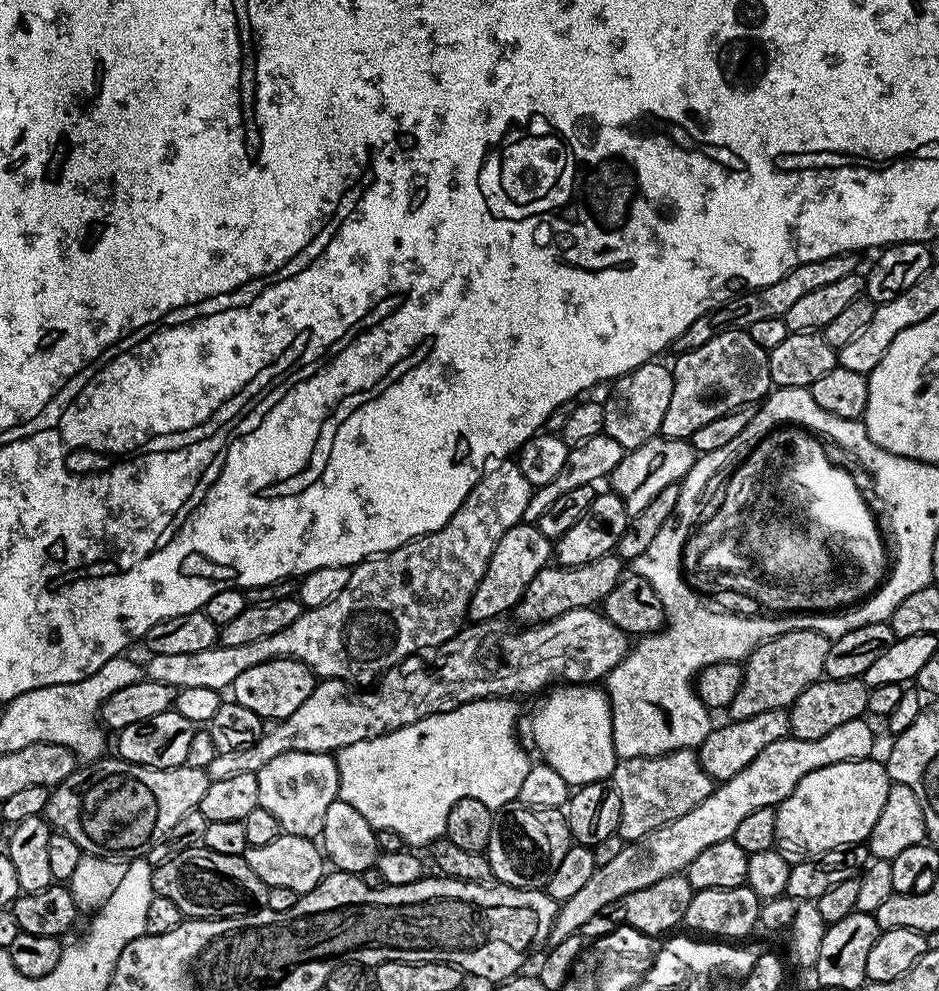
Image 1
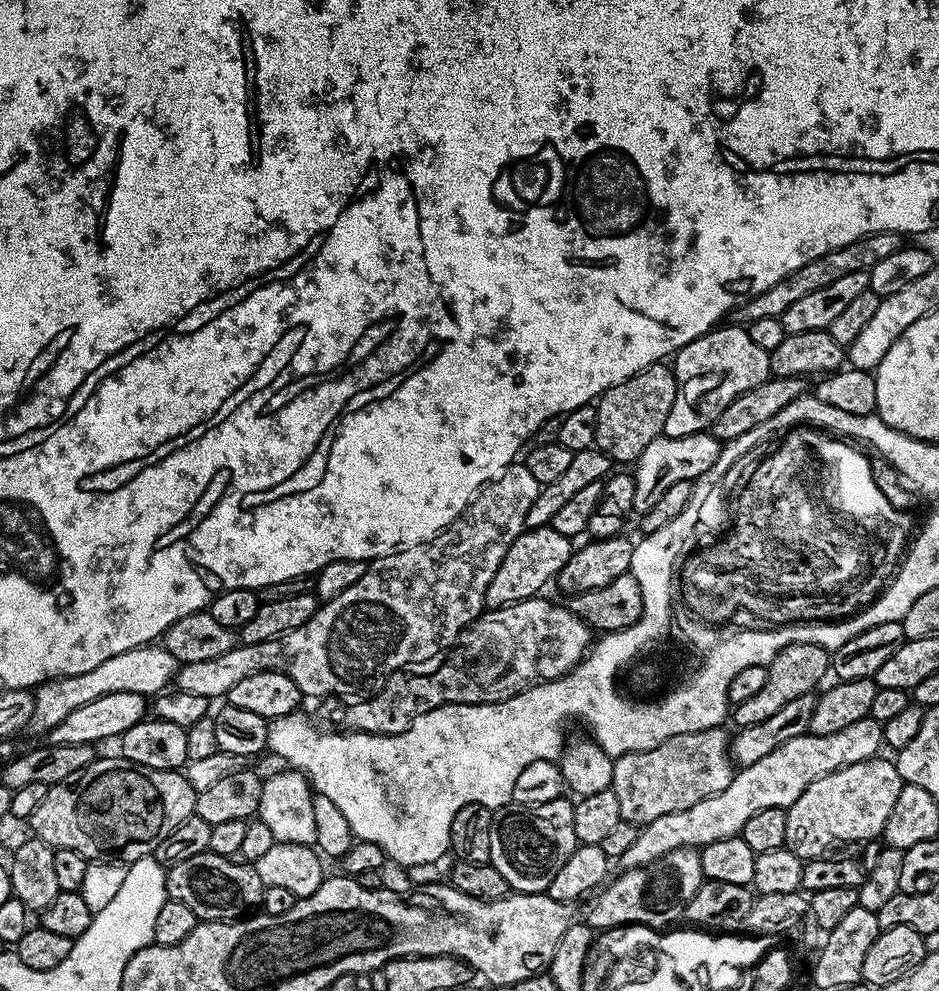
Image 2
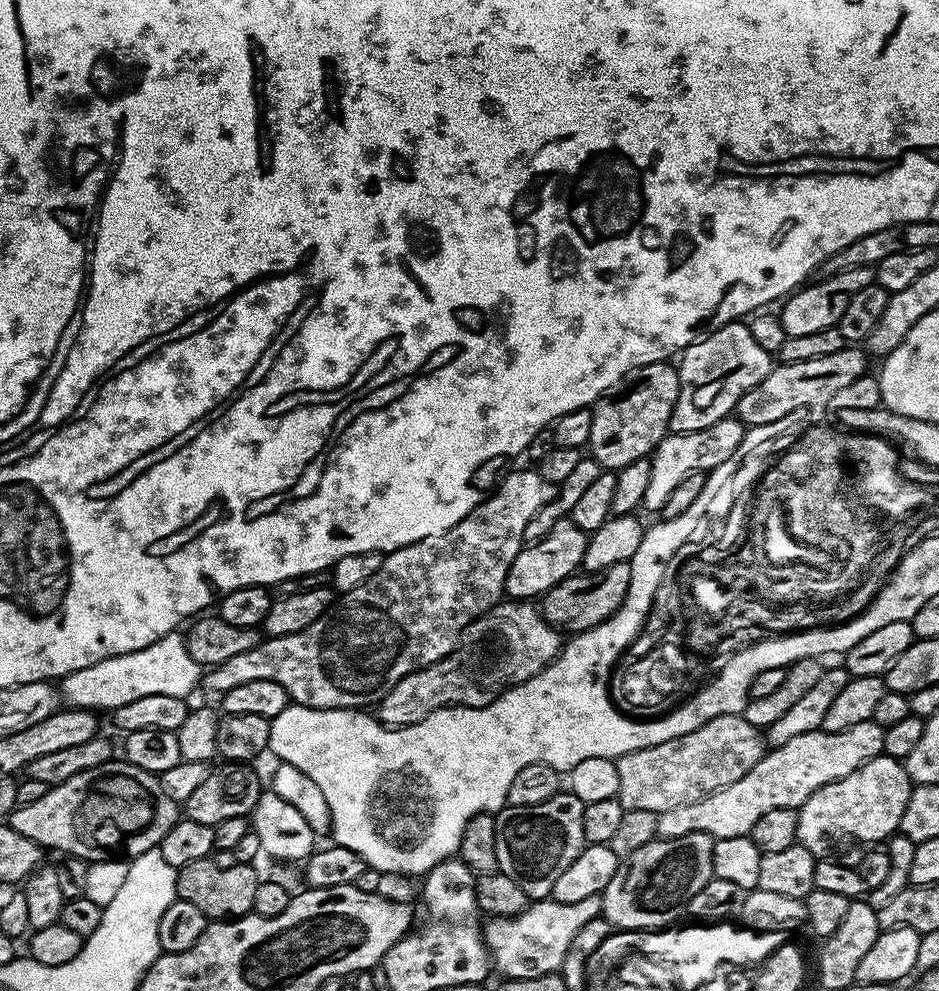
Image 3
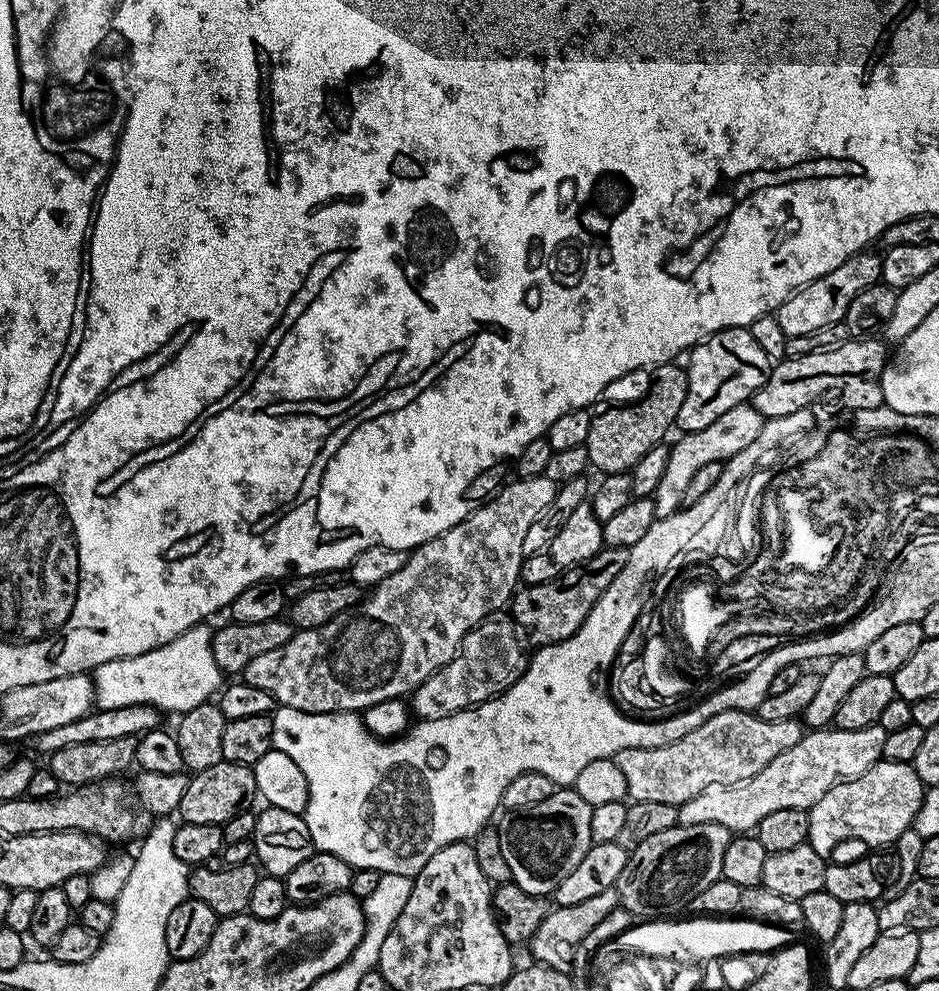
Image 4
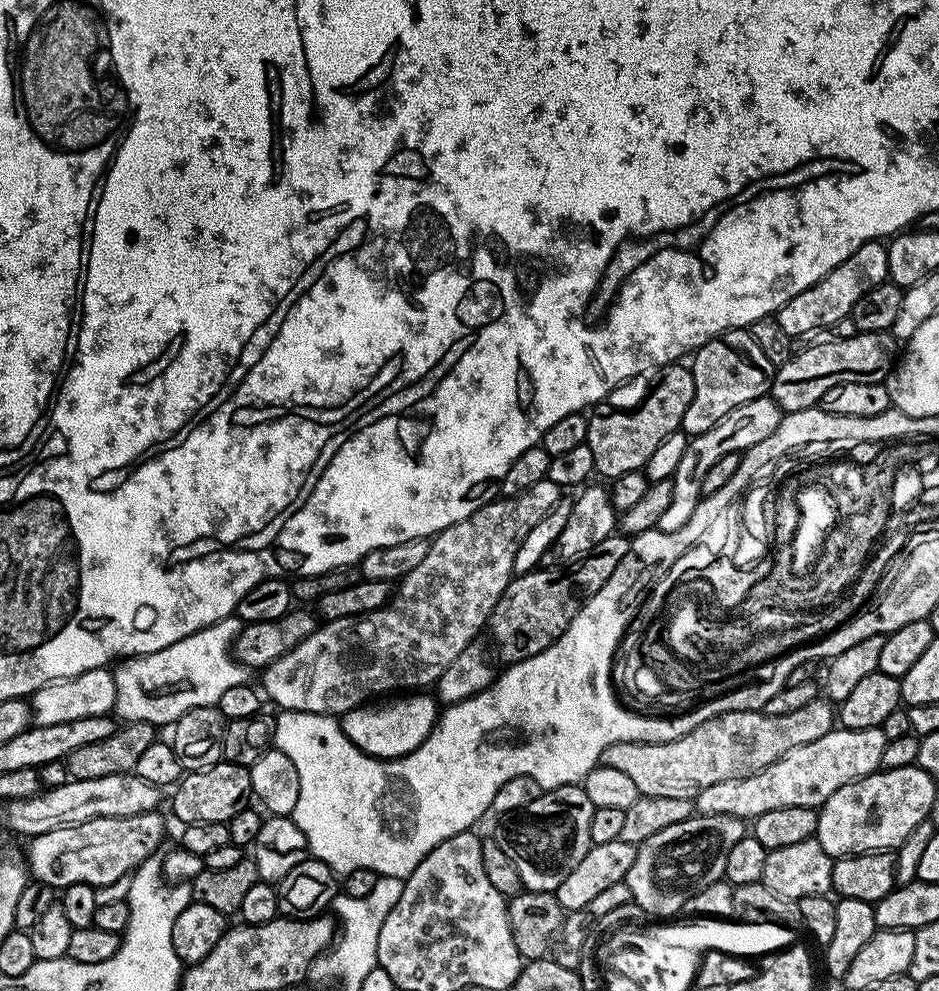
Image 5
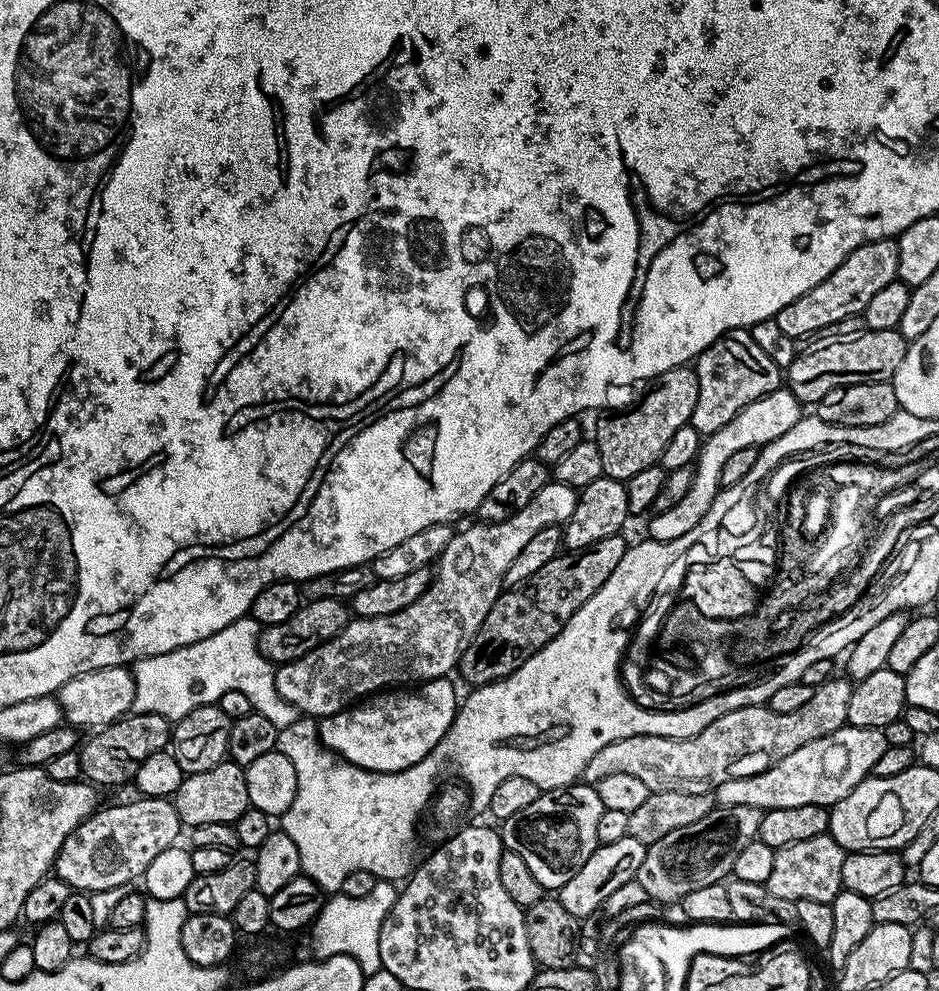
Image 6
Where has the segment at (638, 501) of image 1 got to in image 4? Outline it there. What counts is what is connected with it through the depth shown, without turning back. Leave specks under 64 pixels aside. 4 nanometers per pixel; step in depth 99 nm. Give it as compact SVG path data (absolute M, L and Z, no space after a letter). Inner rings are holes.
M745 402L734 406L734 410L726 410L722 418L714 418L706 430L689 432L681 435L680 441L669 447L670 462L666 462L666 471L662 473L662 482L658 482L654 497L654 510L657 517L672 516L682 508L682 494L686 494L686 486L702 466L709 462L727 462L731 456L746 450L750 442L763 437L764 416L752 408L751 403Z

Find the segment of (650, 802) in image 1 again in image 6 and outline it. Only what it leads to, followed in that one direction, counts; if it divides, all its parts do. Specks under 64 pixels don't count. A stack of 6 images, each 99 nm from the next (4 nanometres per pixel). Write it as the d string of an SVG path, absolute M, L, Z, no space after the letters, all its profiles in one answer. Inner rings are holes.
M847 678L825 680L823 684L815 685L810 699L791 714L778 714L763 704L746 706L730 710L730 714L722 714L722 718L710 722L706 730L690 738L679 740L638 734L622 738L618 742L610 742L610 746L602 746L602 750L598 750L598 754L594 754L590 762L586 762L583 783L595 786L609 774L630 774L641 780L649 792L712 792L722 786L722 782L765 772L770 766L782 762L786 754L794 754L794 750L806 746L806 742L826 738L826 734L834 734L834 730L845 727L850 714L850 694L853 687L853 681Z

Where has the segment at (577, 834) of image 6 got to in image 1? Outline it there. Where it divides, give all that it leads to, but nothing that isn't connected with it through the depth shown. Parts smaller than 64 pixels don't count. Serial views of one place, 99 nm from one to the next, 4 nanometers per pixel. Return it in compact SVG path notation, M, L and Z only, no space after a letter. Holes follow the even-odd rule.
M509 806L495 813L486 855L492 875L499 883L507 884L509 888L540 890L547 885L550 874L558 870L562 857L573 843L561 809Z

